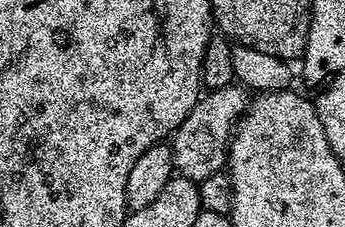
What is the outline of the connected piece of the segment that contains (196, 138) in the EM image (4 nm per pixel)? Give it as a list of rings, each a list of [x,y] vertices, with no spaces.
[[[239,86],[217,88],[200,95],[199,101],[193,106],[193,110],[189,110],[189,118],[185,118],[185,122],[181,122],[181,126],[177,126],[177,130],[172,132],[169,137],[172,169],[178,175],[196,182],[224,171],[227,163],[227,147],[231,144],[231,133],[235,131],[235,125],[238,124],[239,117],[246,112],[248,103],[248,93]]]

